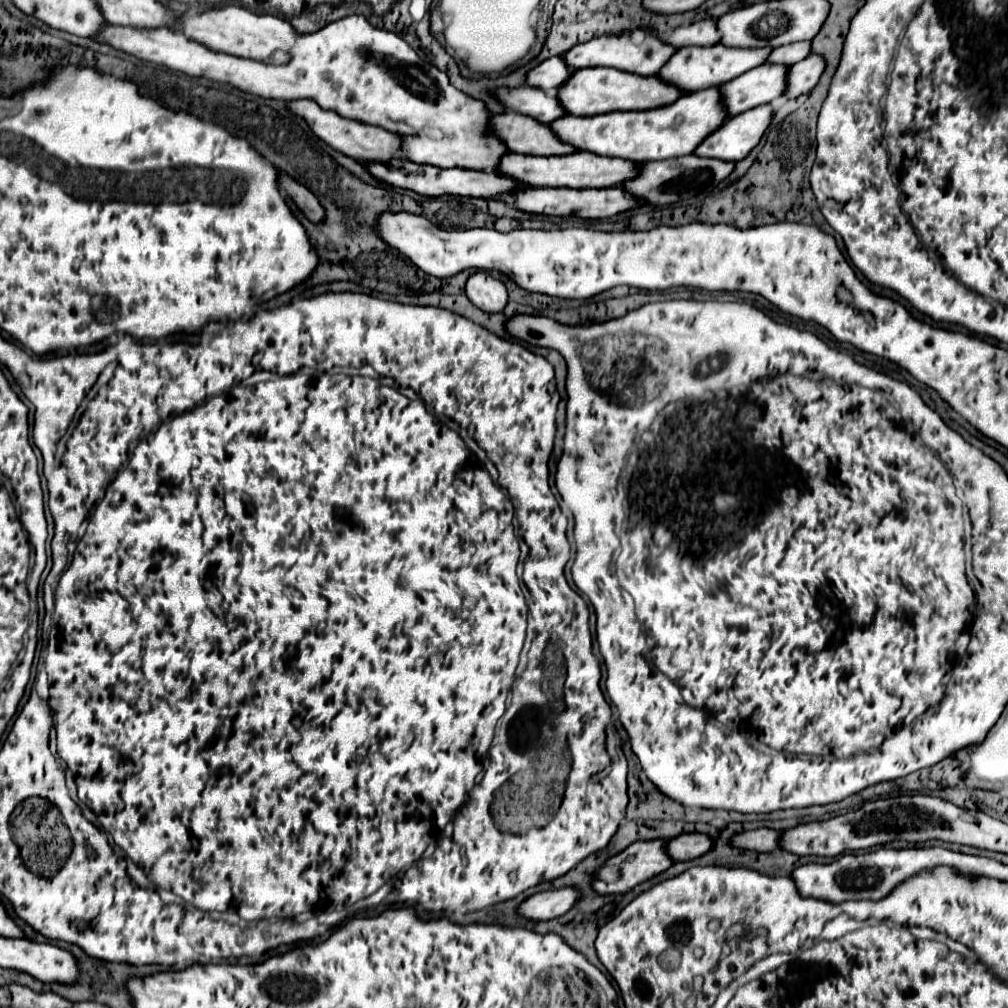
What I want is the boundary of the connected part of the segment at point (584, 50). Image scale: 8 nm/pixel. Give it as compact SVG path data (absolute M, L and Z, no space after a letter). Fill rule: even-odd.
M623 33L621 37L597 37L593 41L575 45L573 49L565 51L561 55L561 59L573 69L613 67L613 69L619 69L619 71L627 71L627 73L649 77L649 75L655 75L661 69L661 65L665 65L665 61L669 61L671 53L675 53L675 49L669 49L669 45L661 45L661 39L655 33L649 33L647 39L641 45L629 43L629 33Z

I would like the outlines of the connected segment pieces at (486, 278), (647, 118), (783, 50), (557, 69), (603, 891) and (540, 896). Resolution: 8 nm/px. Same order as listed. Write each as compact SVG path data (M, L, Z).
M477 271L469 275L465 283L465 295L483 311L501 311L507 303L505 285L499 279L491 277L487 271Z
M709 87L689 95L681 95L675 103L647 111L615 111L595 117L565 115L549 123L559 141L577 151L591 151L603 157L621 157L627 161L663 161L671 157L691 155L693 149L713 133L723 121L725 111L719 99L719 87Z
M801 41L801 43L793 43L793 45L783 45L777 47L769 53L765 63L773 63L773 65L793 65L801 59L805 59L809 55L811 43L809 41Z
M551 57L551 59L539 63L537 67L533 67L531 71L527 71L525 85L543 89L545 93L551 95L551 93L557 93L557 87L561 85L561 81L565 81L565 77L571 71L573 69L569 69L559 57Z
M651 839L631 843L625 851L611 857L609 863L621 869L621 879L615 883L595 881L593 889L599 895L627 893L635 885L667 871L673 865L673 859L667 853L667 839Z
M563 887L563 889L535 893L521 905L519 913L533 921L555 919L573 909L573 905L581 899L581 895L583 893L579 887Z

